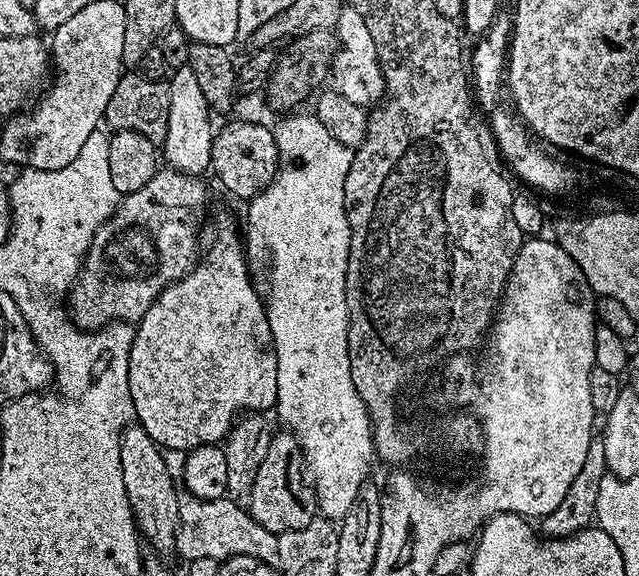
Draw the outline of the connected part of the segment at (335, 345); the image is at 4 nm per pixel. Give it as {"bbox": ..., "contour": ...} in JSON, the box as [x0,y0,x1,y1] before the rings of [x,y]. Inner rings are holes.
{"bbox":[247,112,374,523],"contour":[[[298,112],[296,115],[285,115],[273,129],[273,138],[277,144],[277,174],[272,181],[248,202],[249,205],[249,241],[247,237],[247,249],[250,254],[261,253],[269,249],[269,297],[267,293],[267,308],[269,322],[271,323],[271,335],[277,352],[277,370],[279,371],[279,391],[277,392],[277,404],[275,414],[282,421],[284,428],[296,437],[301,444],[301,454],[305,457],[308,476],[311,478],[313,492],[317,495],[317,507],[320,516],[337,523],[351,510],[351,503],[355,502],[356,493],[362,484],[370,476],[369,460],[374,460],[373,452],[373,424],[369,422],[369,412],[359,399],[359,391],[355,391],[355,383],[351,383],[351,359],[349,358],[349,312],[347,311],[347,291],[345,290],[345,272],[347,271],[347,259],[349,258],[349,244],[351,243],[351,231],[349,220],[345,214],[345,196],[343,187],[347,179],[347,171],[353,162],[354,150],[350,146],[339,143],[323,123],[319,123],[316,115],[309,117],[305,113]]]}

